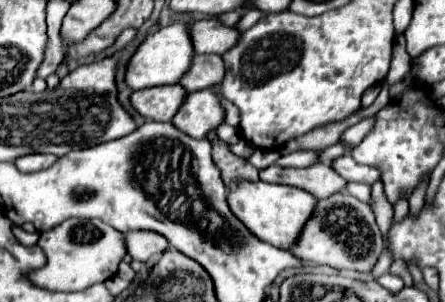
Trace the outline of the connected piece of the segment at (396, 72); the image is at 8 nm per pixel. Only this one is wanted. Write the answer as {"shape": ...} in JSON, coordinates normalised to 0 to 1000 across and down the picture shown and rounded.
{"shape":[[[908,119],[885,132],[885,192],[881,192],[881,219],[876,238],[867,252],[867,272],[894,272],[903,265],[917,238],[921,238],[921,185],[912,172],[912,146],[908,146]]]}

